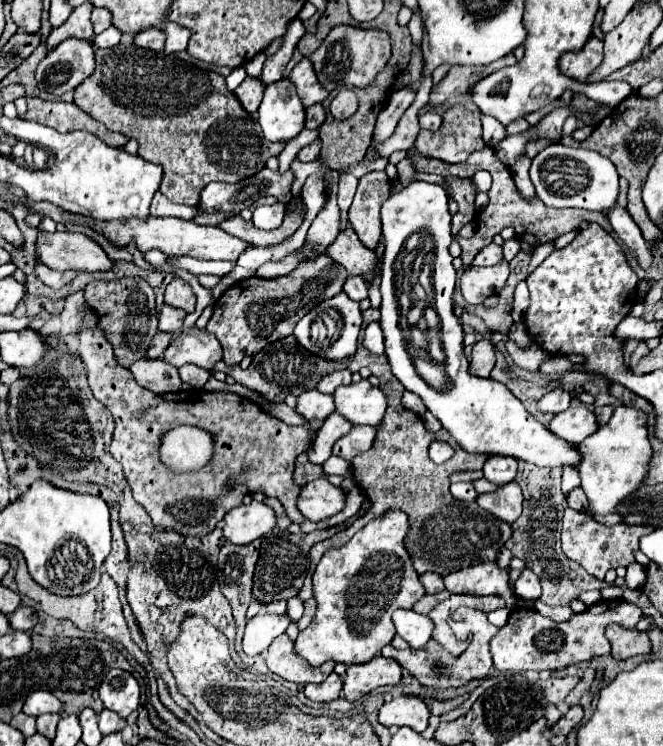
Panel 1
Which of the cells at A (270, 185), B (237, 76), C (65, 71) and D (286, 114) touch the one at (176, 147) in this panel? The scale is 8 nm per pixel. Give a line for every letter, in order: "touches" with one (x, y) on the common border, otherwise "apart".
A: touches (227, 182)
B: touches (226, 86)
C: touches (92, 72)
D: touches (265, 137)

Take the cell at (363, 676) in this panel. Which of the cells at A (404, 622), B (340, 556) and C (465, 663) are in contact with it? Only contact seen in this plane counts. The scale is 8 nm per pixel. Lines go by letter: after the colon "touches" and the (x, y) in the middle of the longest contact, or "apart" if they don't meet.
A: apart
B: touches (363, 661)
C: touches (395, 660)

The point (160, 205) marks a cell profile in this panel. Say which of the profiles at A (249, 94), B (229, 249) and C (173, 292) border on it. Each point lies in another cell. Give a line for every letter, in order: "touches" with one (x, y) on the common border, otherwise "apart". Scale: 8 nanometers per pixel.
A: apart
B: touches (172, 216)
C: apart

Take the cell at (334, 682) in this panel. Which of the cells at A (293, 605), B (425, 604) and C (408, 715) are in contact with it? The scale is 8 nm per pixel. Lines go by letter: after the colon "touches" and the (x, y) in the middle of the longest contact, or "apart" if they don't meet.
A: apart
B: apart
C: apart

